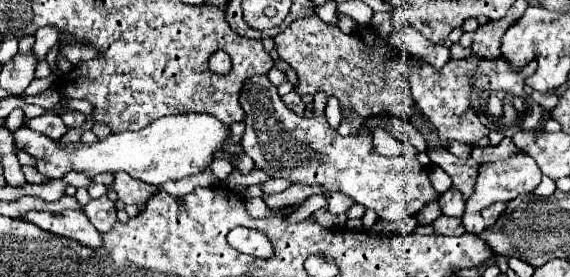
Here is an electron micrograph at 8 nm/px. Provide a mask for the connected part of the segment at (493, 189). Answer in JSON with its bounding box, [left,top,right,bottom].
[463,153,541,233]

